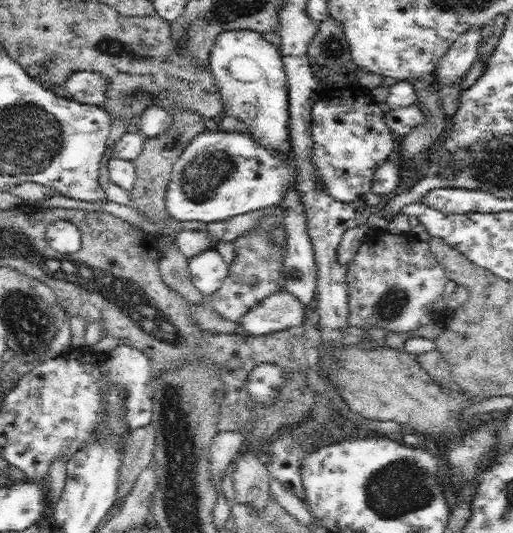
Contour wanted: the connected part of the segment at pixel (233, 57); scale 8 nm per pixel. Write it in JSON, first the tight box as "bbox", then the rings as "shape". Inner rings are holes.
{"bbox":[208,30,290,153],"shape":[[[255,30],[224,31],[212,45],[208,65],[221,93],[223,115],[239,118],[249,125],[247,133],[260,145],[290,153],[289,89],[279,48]]]}

